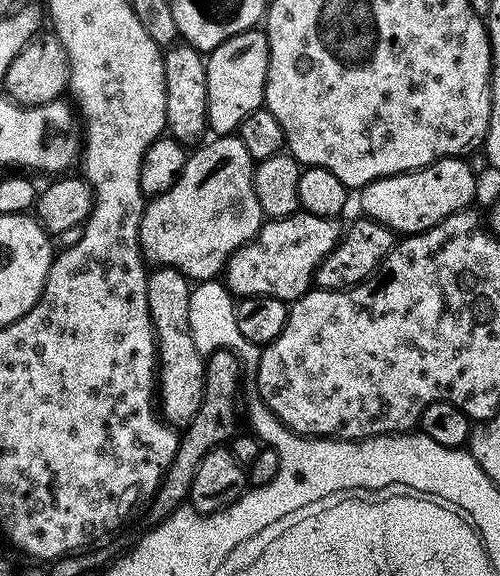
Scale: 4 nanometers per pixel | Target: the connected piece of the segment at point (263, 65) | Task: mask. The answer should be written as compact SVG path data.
M256 26L226 38L226 42L222 42L207 53L204 65L206 66L208 126L216 136L235 133L246 117L261 108L269 62L268 34Z

